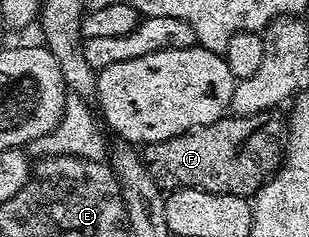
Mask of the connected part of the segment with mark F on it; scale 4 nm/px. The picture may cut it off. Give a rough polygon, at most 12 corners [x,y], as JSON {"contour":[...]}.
{"contour":[[270,111],[144,146],[163,191],[249,199],[283,160]]}

